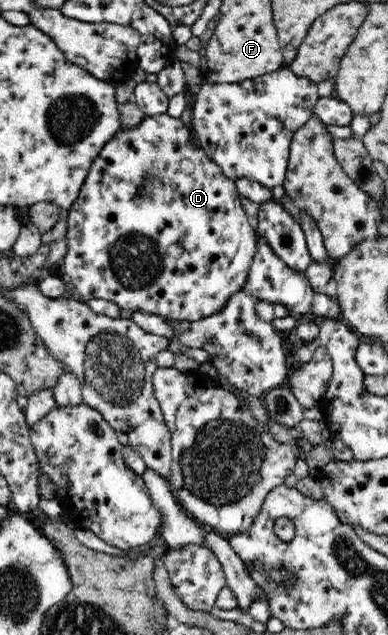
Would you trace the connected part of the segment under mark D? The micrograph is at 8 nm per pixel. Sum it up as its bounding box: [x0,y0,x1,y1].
[61,113,256,322]

